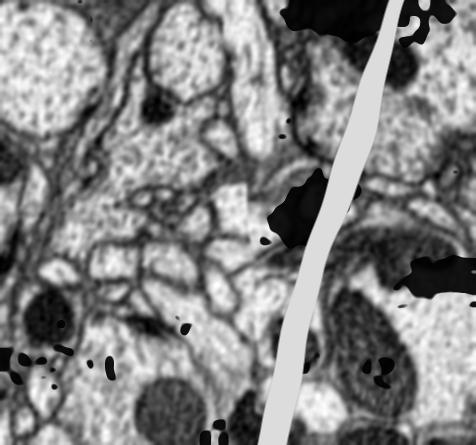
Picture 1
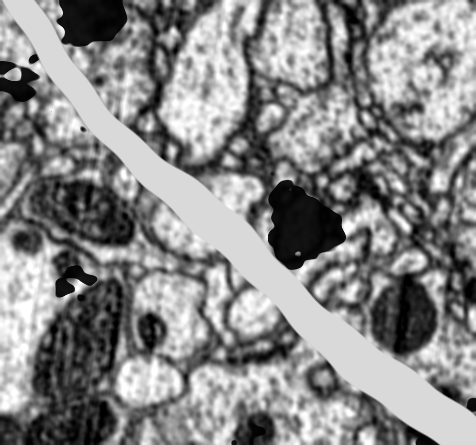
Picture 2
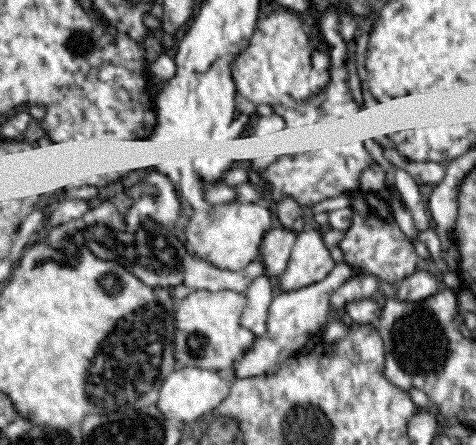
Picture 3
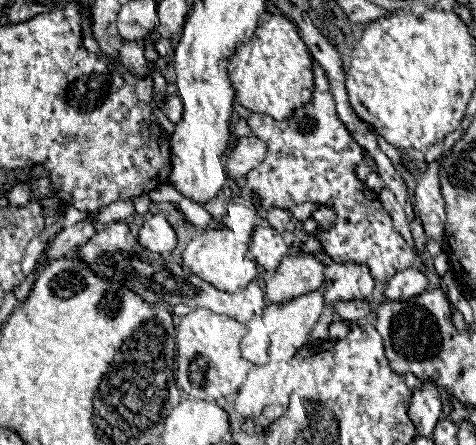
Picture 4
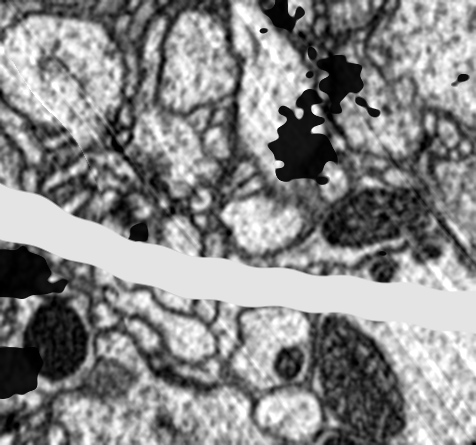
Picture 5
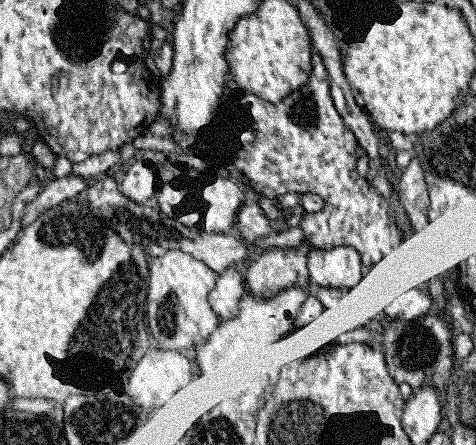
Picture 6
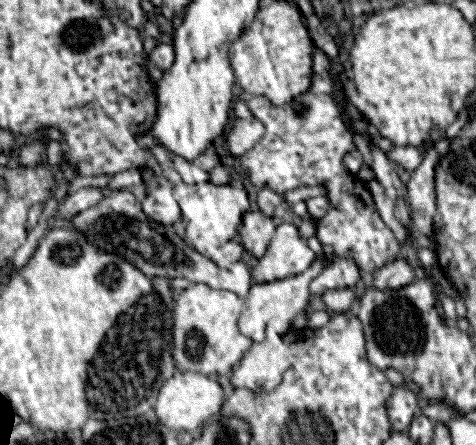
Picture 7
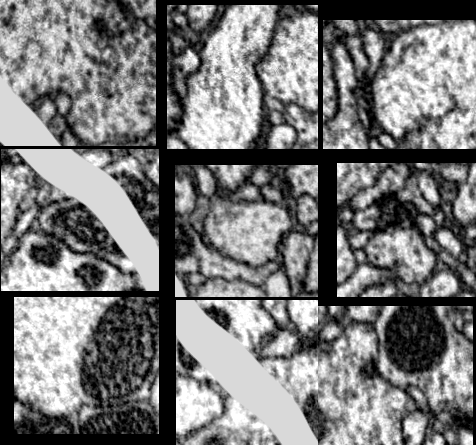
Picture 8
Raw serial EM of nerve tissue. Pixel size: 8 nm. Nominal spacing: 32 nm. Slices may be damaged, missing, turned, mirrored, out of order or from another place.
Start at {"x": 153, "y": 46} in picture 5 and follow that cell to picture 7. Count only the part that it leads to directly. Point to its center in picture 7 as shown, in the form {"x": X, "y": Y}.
{"x": 304, "y": 144}

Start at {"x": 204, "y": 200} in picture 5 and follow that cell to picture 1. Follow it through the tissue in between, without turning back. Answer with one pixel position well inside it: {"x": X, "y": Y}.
{"x": 184, "y": 202}

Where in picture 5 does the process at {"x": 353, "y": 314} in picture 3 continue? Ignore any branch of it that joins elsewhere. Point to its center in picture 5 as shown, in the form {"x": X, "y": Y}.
{"x": 103, "y": 319}

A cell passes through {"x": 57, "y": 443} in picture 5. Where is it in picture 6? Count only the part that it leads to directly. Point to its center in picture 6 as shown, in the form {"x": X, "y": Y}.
{"x": 421, "y": 417}

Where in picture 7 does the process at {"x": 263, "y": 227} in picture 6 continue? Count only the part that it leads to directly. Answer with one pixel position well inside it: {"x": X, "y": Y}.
{"x": 256, "y": 229}

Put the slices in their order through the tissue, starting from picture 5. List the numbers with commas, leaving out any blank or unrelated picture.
5, 2, 8, 3, 7, 4, 1, 6

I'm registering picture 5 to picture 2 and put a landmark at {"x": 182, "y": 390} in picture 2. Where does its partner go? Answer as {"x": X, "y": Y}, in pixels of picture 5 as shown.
{"x": 258, "y": 419}

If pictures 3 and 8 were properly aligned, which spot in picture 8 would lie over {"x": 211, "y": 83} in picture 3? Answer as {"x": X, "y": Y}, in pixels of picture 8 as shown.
{"x": 236, "y": 79}

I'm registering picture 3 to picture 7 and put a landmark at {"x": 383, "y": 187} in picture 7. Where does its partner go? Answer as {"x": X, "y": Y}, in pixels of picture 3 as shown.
{"x": 404, "y": 200}

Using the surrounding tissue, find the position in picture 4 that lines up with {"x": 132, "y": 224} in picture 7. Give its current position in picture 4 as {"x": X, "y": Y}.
{"x": 129, "y": 254}

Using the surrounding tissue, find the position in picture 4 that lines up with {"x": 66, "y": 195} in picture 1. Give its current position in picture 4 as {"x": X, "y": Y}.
{"x": 397, "y": 206}

